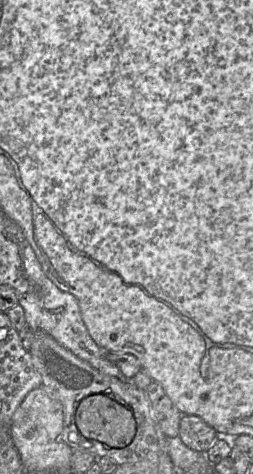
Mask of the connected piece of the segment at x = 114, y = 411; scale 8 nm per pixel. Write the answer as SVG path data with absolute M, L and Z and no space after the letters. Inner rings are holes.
M91 395L80 402L76 425L85 438L113 448L126 447L135 435L132 413L105 395Z

